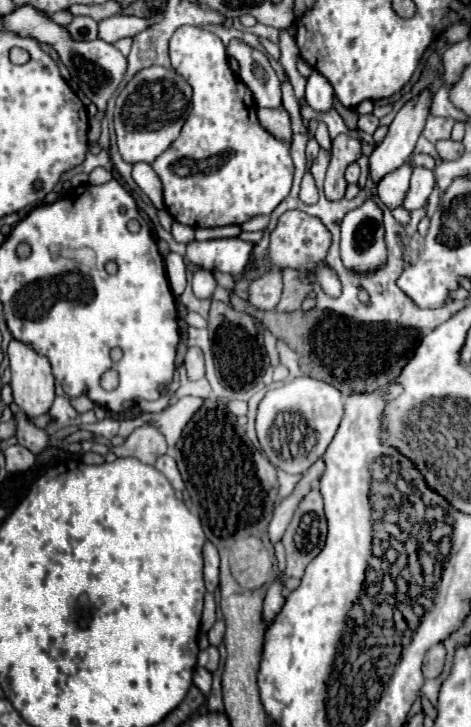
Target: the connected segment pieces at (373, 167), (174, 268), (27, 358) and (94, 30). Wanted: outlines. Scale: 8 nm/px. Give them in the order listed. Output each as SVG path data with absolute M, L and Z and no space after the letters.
M424 92L422 96L416 96L412 98L394 118L394 122L390 124L390 130L386 134L386 138L376 144L376 148L372 150L370 158L368 158L368 166L370 166L370 178L374 184L378 184L386 174L398 170L402 164L406 164L410 160L410 154L414 152L414 146L416 146L416 140L426 124L426 116L428 116L428 110L430 110L430 102L432 102L432 94L430 92Z
M170 252L164 258L164 262L166 262L166 274L168 274L168 282L172 286L172 292L174 292L174 296L180 296L186 288L186 262L176 252Z
M18 340L10 342L8 356L14 404L30 418L48 414L54 402L54 376L48 360Z
M76 16L72 24L68 24L72 38L98 38L98 22L90 16Z

